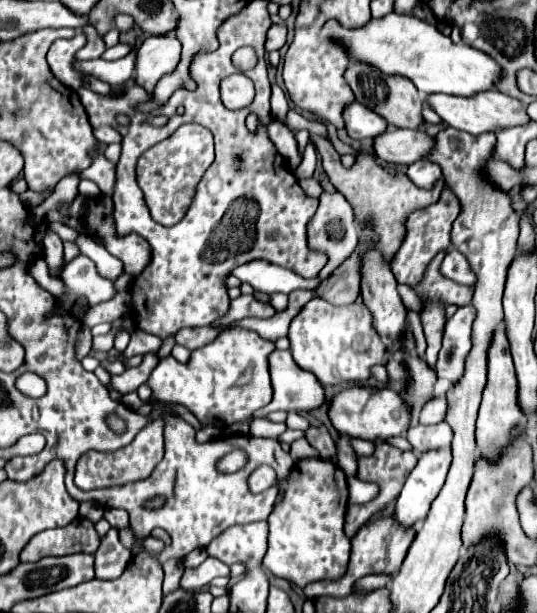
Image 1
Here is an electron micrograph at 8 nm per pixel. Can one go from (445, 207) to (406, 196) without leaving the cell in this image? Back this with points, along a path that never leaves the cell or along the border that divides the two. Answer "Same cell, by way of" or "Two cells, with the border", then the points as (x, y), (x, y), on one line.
Two cells, with the border (390, 264), (392, 264), (395, 255), (399, 252), (400, 244), (403, 244), (403, 239), (406, 237), (406, 222), (411, 213), (437, 203), (445, 186)

